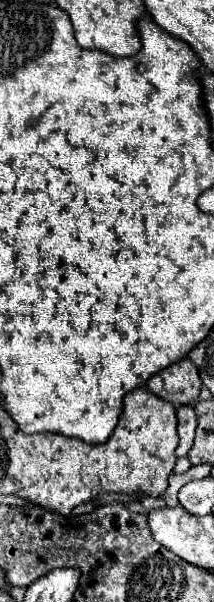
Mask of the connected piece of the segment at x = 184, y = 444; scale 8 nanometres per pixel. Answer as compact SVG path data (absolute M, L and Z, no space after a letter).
M178 406L176 414L178 414L178 436L180 436L176 456L186 456L192 448L192 442L194 442L196 412L192 406Z

